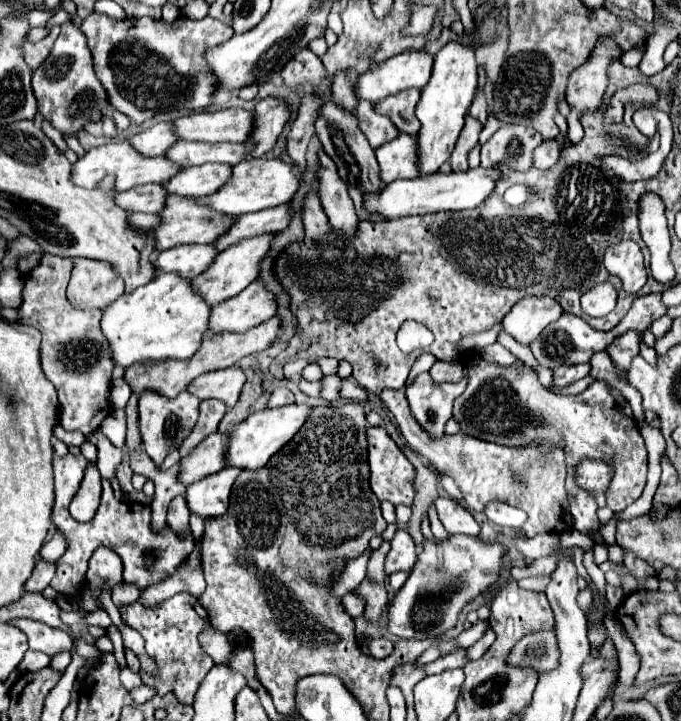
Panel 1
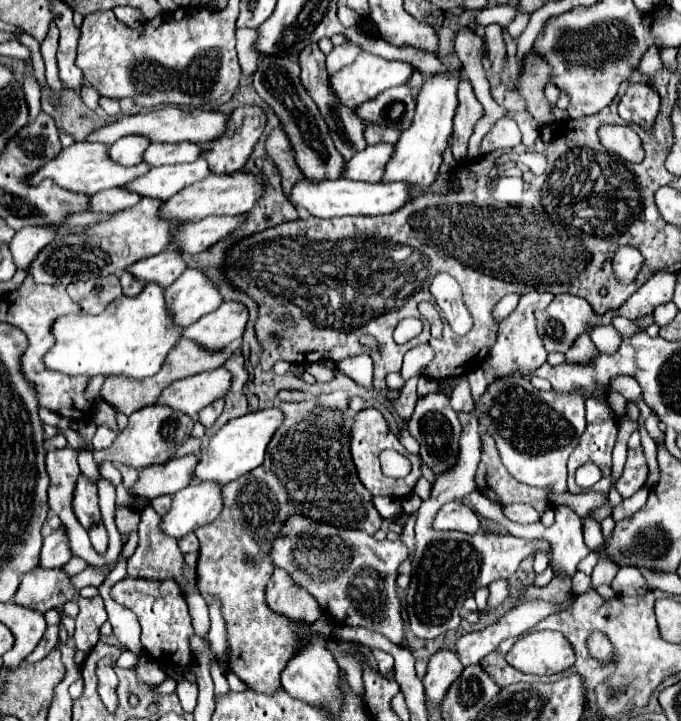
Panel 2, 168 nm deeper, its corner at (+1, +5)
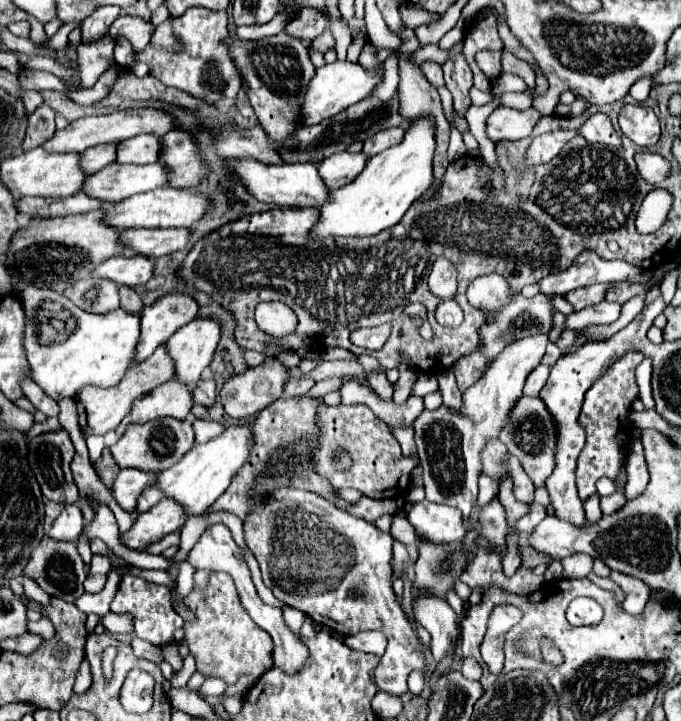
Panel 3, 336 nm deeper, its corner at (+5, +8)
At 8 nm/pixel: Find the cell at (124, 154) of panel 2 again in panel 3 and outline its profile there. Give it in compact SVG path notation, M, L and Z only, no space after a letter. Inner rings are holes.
M110 142L110 144L102 144L102 146L92 146L90 150L84 150L80 154L82 168L88 174L94 174L94 172L102 170L104 166L114 164L116 162L116 150L118 150L118 142Z

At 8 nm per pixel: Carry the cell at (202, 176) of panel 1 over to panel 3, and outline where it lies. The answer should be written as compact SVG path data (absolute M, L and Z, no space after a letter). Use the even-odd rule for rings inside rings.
M160 162L146 166L114 164L92 174L84 192L104 202L122 202L134 194L168 186L168 176L170 170Z

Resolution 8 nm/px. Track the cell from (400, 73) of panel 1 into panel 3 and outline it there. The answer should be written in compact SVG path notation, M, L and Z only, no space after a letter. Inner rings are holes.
M348 60L340 62L332 62L326 64L322 68L316 70L316 76L310 80L308 86L308 94L306 94L306 102L302 106L302 120L306 126L318 124L324 118L330 118L342 110L346 110L348 106L368 98L372 94L372 90L382 82L382 76L376 70L366 70L362 64L352 64Z

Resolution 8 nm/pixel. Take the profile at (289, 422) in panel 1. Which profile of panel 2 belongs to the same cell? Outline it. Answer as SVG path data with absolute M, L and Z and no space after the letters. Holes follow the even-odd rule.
M278 407L272 409L262 409L256 413L242 415L238 419L228 421L212 439L210 443L200 451L200 461L198 467L194 469L194 479L198 481L212 481L218 485L228 485L230 481L236 481L238 477L250 473L264 461L266 445L272 439L274 431L282 423L282 411Z

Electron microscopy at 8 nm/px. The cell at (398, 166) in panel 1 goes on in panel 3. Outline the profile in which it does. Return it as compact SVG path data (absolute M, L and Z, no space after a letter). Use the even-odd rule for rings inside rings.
M336 152L330 154L328 158L324 158L318 166L326 186L330 186L330 190L342 188L350 182L354 182L354 178L364 170L368 162L368 156L364 152Z

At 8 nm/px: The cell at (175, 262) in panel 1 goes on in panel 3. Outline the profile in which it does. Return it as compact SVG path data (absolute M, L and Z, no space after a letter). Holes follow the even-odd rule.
M132 254L132 256L118 256L110 258L110 262L104 262L98 266L94 276L110 278L118 286L140 286L146 284L154 276L154 258L148 258L144 254Z

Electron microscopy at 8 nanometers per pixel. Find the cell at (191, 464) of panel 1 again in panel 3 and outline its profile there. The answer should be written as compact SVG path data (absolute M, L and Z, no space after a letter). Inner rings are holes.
M124 468L114 482L114 498L126 510L132 512L136 508L138 496L146 486L154 486L158 472L144 472L138 468Z

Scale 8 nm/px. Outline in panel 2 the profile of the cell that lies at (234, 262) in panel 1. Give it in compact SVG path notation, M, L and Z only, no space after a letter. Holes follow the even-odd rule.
M186 269L170 287L164 289L172 321L178 327L188 327L200 317L216 311L222 303L218 289L198 271Z

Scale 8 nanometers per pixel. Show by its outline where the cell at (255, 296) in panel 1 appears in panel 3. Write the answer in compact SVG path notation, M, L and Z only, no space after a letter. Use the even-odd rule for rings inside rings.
M214 316L194 318L166 342L166 348L176 362L176 380L194 386L200 372L210 366L216 346L222 336L222 324Z

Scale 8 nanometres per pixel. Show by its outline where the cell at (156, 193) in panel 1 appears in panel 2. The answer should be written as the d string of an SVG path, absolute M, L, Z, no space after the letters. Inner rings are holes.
M106 189L90 195L90 211L94 213L118 213L140 201L140 195L128 193L126 189Z

